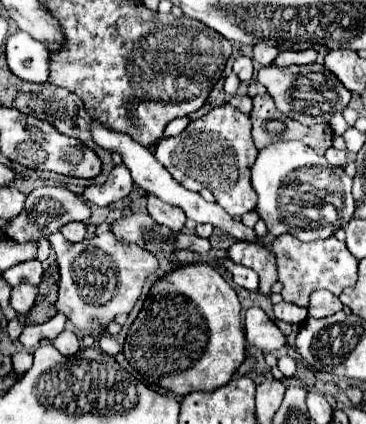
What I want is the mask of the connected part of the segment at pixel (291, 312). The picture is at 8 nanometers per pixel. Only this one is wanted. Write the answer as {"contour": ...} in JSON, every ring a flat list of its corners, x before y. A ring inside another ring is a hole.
{"contour":[[289,302,273,304,273,314,275,314,275,318,279,318,283,322,289,322,289,324,301,324,307,318,307,310,305,308,289,304]]}

